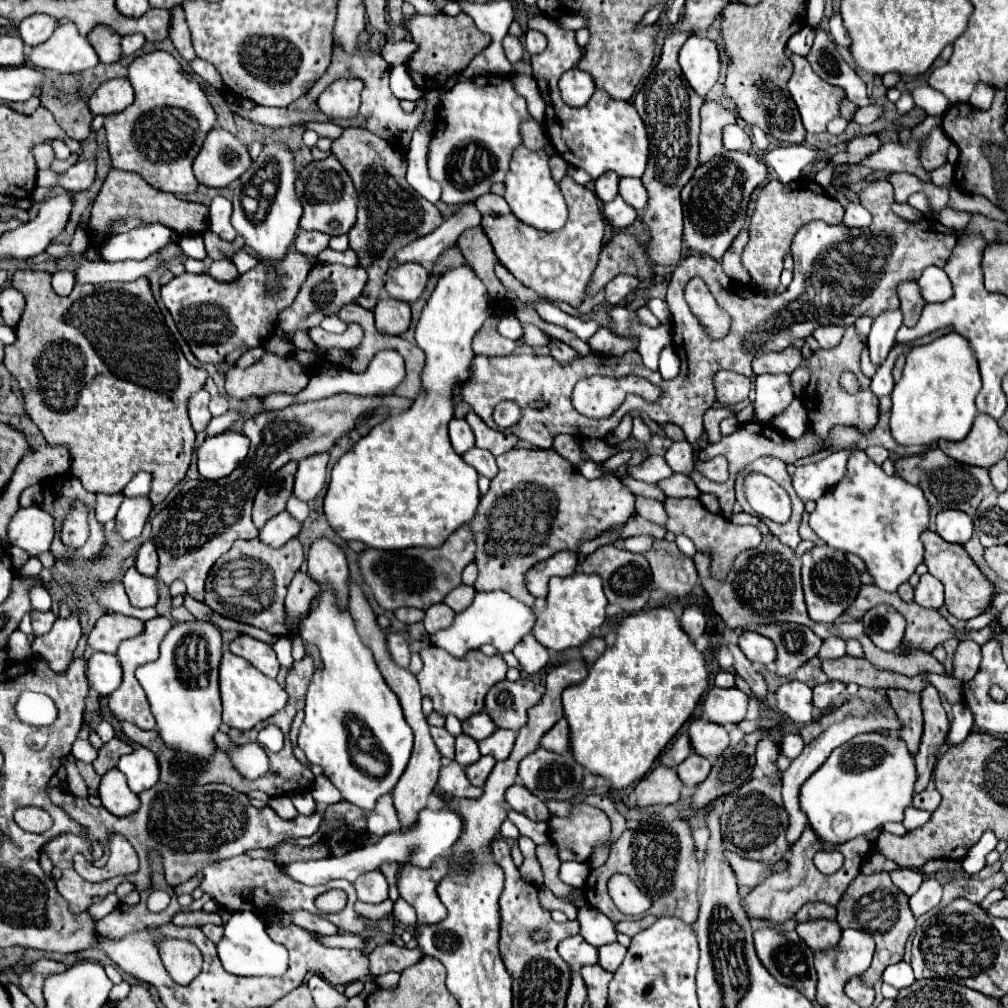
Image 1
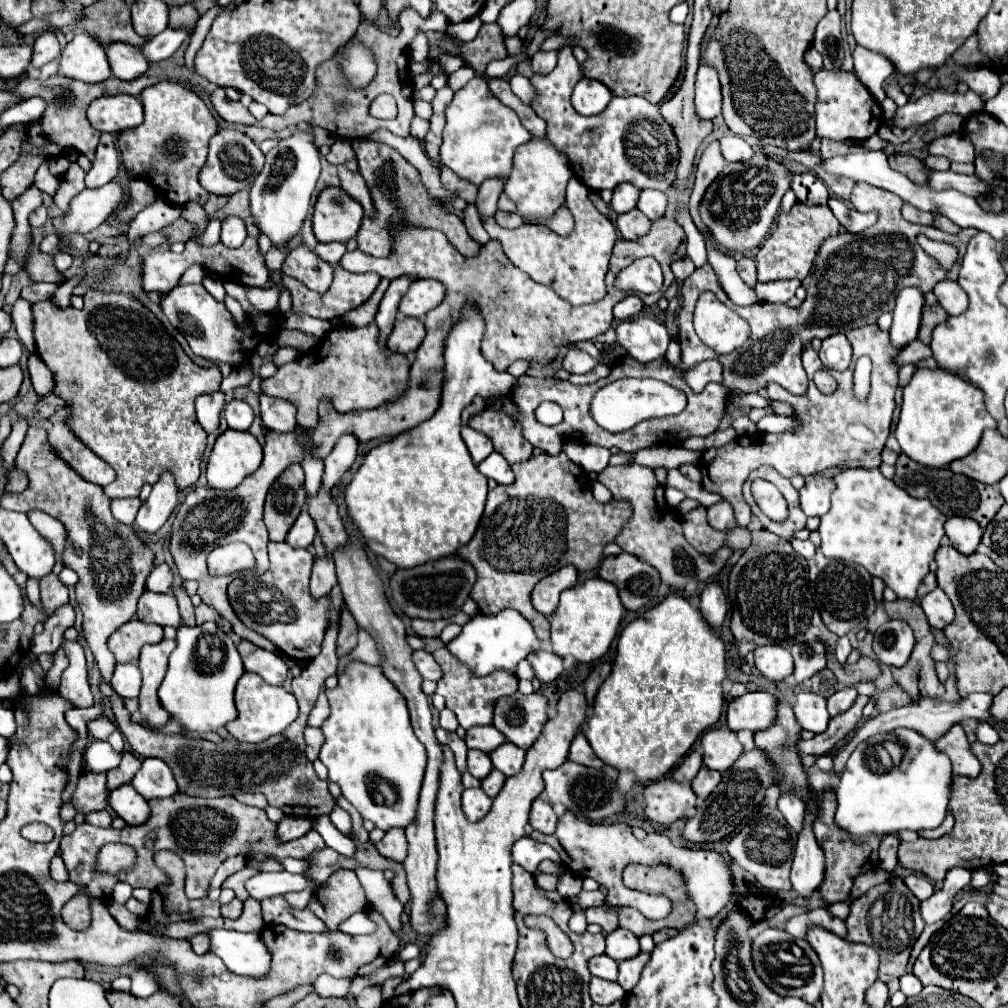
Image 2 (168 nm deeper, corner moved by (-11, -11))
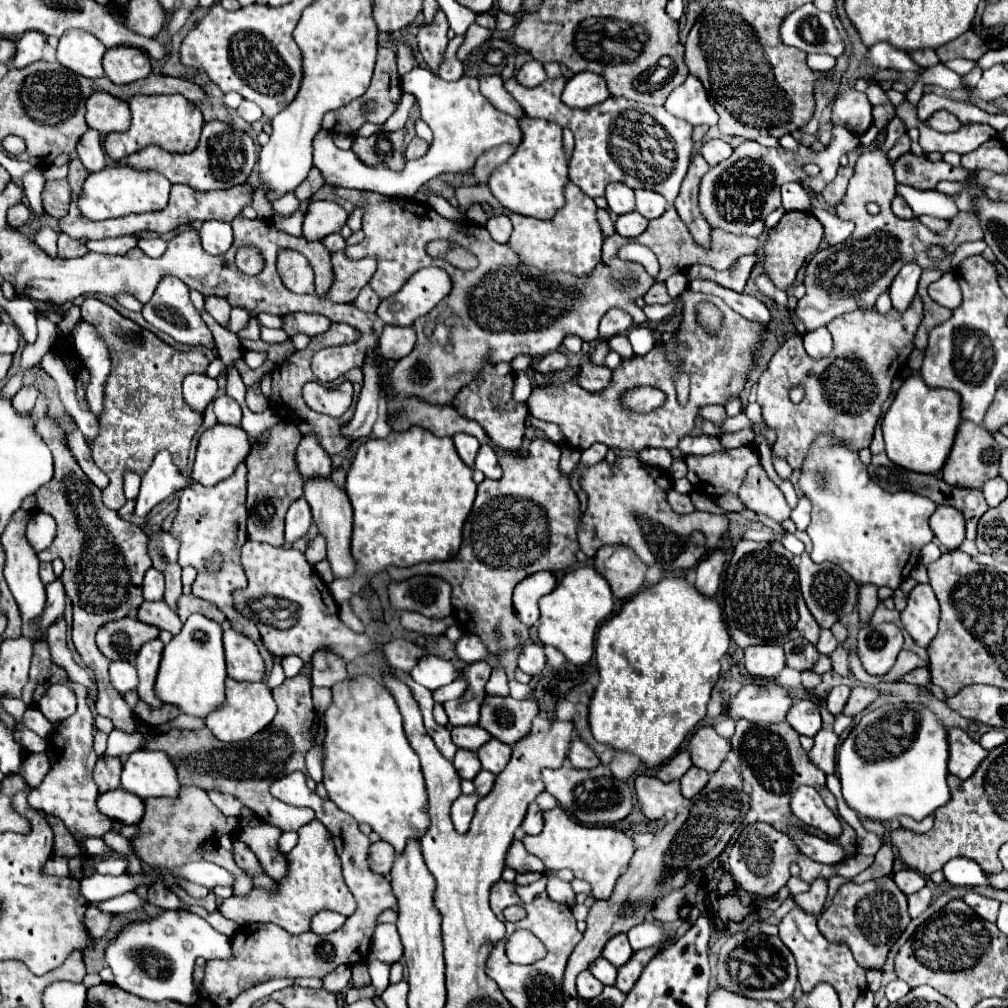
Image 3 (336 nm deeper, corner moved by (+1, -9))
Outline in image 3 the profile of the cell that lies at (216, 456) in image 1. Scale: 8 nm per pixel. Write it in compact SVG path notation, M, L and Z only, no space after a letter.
M217 424L199 438L191 478L203 486L215 486L229 478L251 452L251 440L243 428Z

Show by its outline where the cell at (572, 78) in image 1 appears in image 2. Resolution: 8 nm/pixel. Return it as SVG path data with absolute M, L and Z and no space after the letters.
M581 78L571 94L573 108L581 116L593 116L603 112L611 98L613 94L609 92L609 88L605 88L605 84L601 84L599 80L589 80L589 78Z

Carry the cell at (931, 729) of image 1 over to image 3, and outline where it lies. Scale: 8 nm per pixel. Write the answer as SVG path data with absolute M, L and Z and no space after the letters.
M959 728L949 730L949 772L961 780L969 778L987 758L987 750Z

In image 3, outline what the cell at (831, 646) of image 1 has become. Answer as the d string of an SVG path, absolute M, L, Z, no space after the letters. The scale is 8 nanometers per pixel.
M821 630L819 642L817 642L817 650L819 650L821 654L829 654L829 652L835 650L835 646L837 646L837 642L835 642L831 630Z

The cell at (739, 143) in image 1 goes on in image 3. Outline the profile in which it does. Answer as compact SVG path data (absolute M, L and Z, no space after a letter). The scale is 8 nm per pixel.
M707 140L707 142L701 146L699 154L707 160L709 166L715 166L715 164L719 164L721 160L727 160L727 158L733 154L733 148L731 148L725 140Z

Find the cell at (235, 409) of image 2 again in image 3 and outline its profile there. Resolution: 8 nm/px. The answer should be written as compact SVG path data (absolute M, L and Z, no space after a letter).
M219 396L215 400L215 416L221 424L231 424L231 426L241 424L241 408L231 396Z

